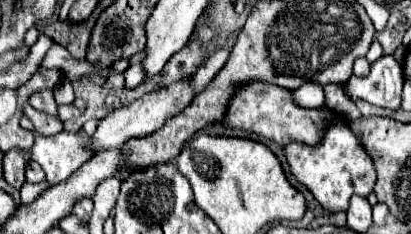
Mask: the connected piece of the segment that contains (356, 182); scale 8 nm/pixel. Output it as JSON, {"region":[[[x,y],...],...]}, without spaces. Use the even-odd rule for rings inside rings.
{"region":[[[336,117],[332,121],[320,145],[306,147],[300,143],[292,143],[284,147],[284,151],[286,151],[294,177],[300,183],[304,183],[312,191],[312,195],[318,199],[318,203],[330,213],[346,211],[352,195],[368,197],[370,193],[374,193],[376,171],[374,171],[372,159],[366,155],[364,147],[354,137],[348,123],[344,123],[344,117]]]}

